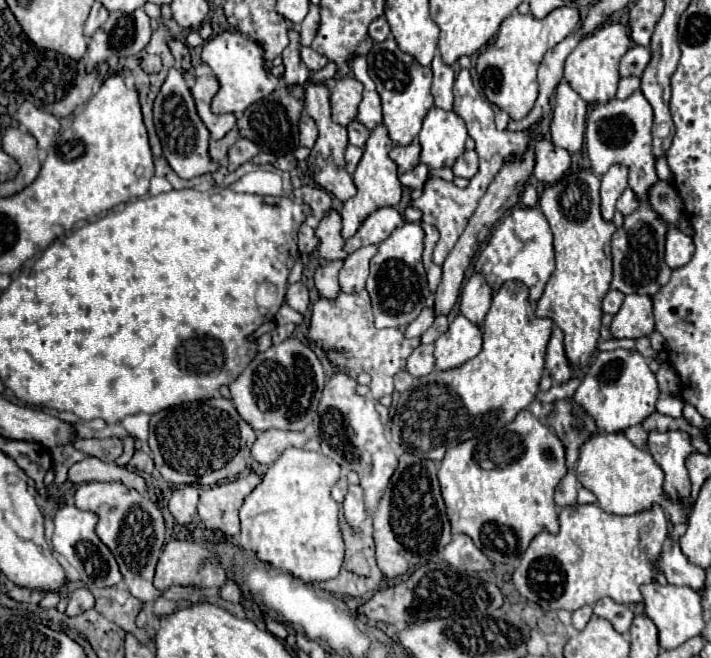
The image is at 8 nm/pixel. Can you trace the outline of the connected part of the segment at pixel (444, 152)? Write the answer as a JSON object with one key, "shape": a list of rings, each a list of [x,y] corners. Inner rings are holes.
{"shape":[[[431,107],[419,133],[419,143],[423,149],[421,161],[429,169],[439,169],[443,165],[451,167],[465,151],[467,137],[465,121],[455,111]]]}

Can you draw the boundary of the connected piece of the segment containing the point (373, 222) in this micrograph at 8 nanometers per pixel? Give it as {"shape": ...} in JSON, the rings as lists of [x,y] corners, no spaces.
{"shape":[[[383,207],[383,209],[377,209],[373,215],[369,215],[365,219],[365,223],[361,225],[361,229],[345,241],[345,251],[353,253],[355,249],[359,247],[365,247],[365,245],[379,245],[381,241],[385,241],[397,227],[401,227],[403,217],[397,209],[393,207]]]}

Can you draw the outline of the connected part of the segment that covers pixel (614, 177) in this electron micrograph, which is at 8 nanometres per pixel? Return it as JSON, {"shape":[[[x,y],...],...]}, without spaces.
{"shape":[[[613,165],[607,173],[601,175],[601,215],[611,221],[615,211],[615,201],[627,189],[627,167]]]}

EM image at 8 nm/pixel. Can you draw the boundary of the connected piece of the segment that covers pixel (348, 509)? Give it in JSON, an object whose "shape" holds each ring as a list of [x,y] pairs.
{"shape":[[[349,485],[349,493],[343,501],[343,511],[347,523],[353,527],[359,527],[361,521],[367,519],[367,511],[363,507],[363,489],[359,485]]]}

